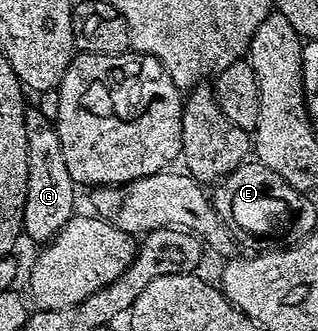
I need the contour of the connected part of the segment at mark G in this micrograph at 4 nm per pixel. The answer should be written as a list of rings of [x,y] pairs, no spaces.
[[[36,105],[29,106],[25,110],[24,120],[26,121],[28,180],[22,231],[25,236],[29,235],[36,245],[43,245],[62,230],[66,221],[72,219],[77,210],[78,184],[70,177],[70,169],[66,169],[66,156],[62,153],[62,141],[58,141],[55,122],[43,115]]]

